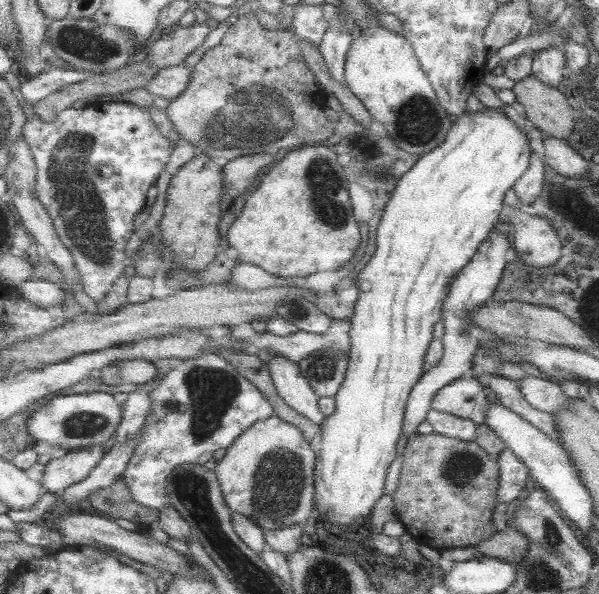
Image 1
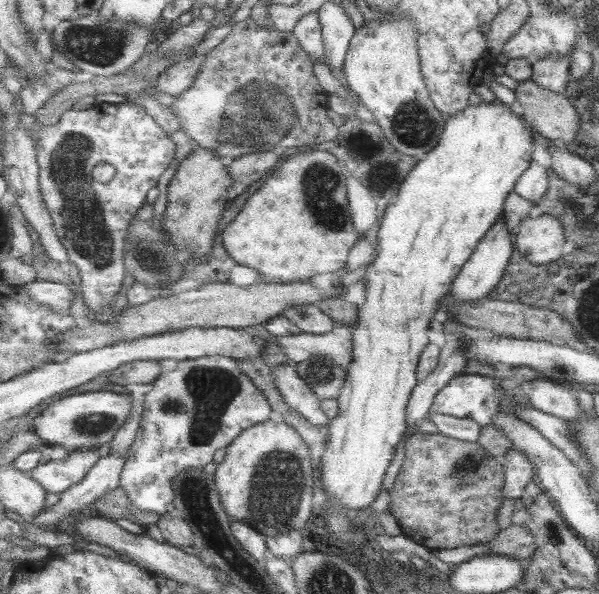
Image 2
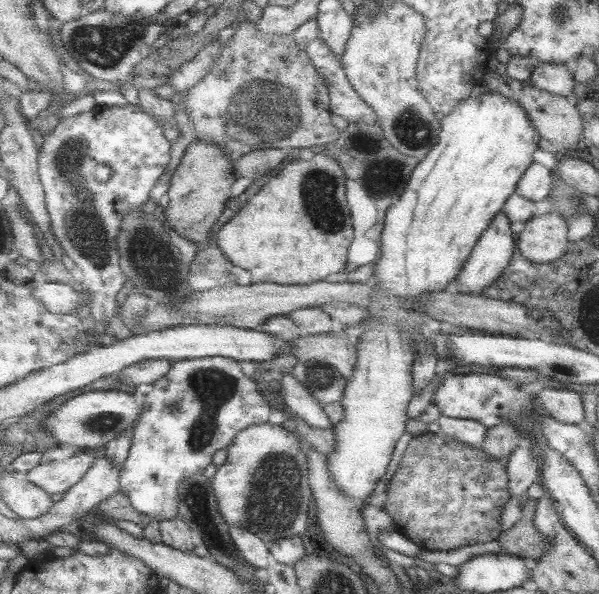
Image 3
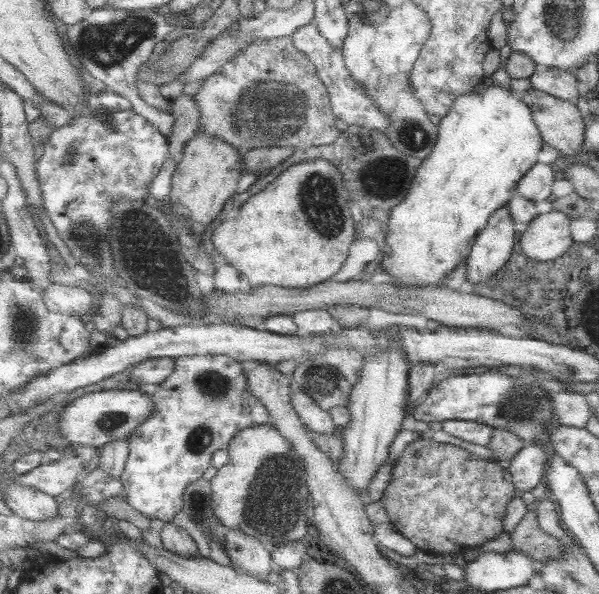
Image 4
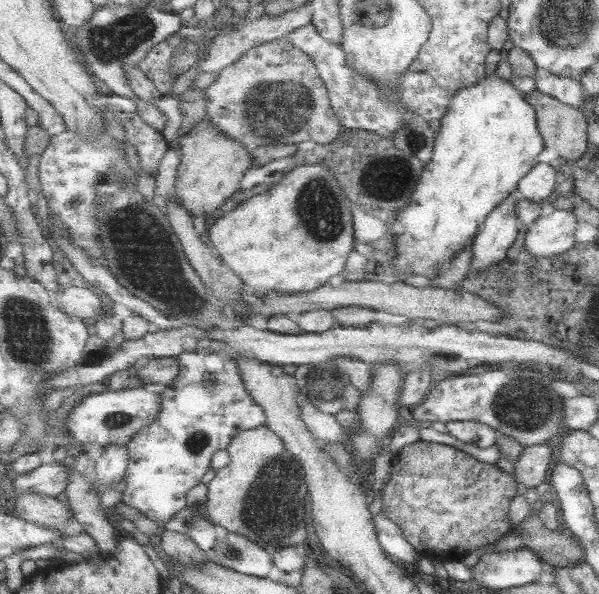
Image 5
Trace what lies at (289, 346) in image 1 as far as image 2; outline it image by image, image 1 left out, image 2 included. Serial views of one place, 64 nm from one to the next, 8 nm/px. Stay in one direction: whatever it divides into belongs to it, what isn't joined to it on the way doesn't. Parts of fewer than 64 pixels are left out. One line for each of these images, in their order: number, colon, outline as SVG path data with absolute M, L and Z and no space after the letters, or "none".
2: M337 324L335 330L313 336L313 334L297 334L291 338L277 338L279 348L283 354L287 354L287 360L291 366L297 366L299 362L313 360L313 356L323 356L333 362L337 362L345 374L349 374L349 364L353 362L353 326Z

